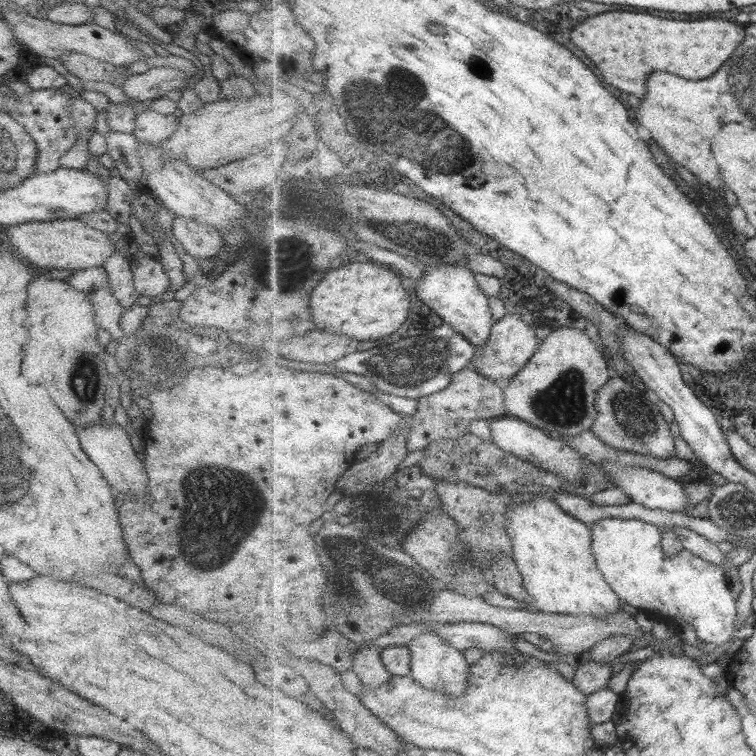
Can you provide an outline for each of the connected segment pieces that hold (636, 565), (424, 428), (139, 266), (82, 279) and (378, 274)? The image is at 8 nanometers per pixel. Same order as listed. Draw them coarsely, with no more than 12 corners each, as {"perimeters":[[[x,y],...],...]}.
{"perimeters":[[[608,517],[590,527],[625,602],[688,622],[703,643],[734,638],[729,572],[663,530]],[[465,368],[419,398],[408,448],[510,416],[505,384]],[[140,248],[130,265],[140,296],[160,296],[170,285],[164,266]],[[102,266],[78,270],[64,280],[95,306],[95,323],[123,337],[124,307],[112,294]],[[375,261],[328,274],[320,328],[382,340],[410,316],[401,273]]]}

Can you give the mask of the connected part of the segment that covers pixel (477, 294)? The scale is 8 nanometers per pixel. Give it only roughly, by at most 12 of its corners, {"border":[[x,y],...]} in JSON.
{"border":[[468,266],[430,268],[417,284],[478,349],[495,327],[490,295]]}

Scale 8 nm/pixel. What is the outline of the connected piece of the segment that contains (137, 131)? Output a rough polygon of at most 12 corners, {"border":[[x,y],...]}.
{"border":[[138,110],[133,135],[161,143],[178,130],[176,116]]}

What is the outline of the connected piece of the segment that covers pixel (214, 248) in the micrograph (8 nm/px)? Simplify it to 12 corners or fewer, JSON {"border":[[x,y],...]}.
{"border":[[173,219],[172,235],[199,260],[226,243],[214,226]]}

